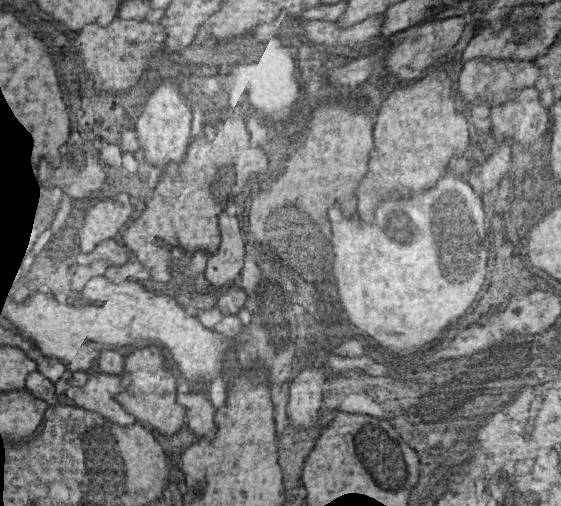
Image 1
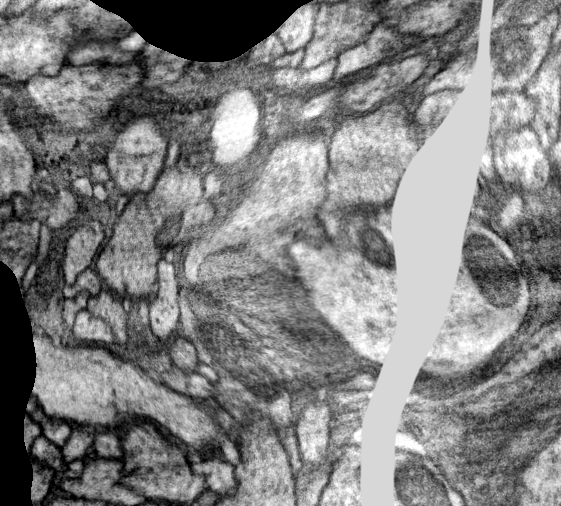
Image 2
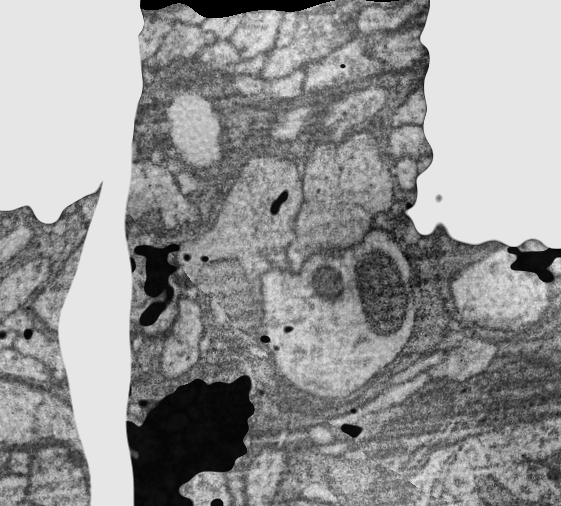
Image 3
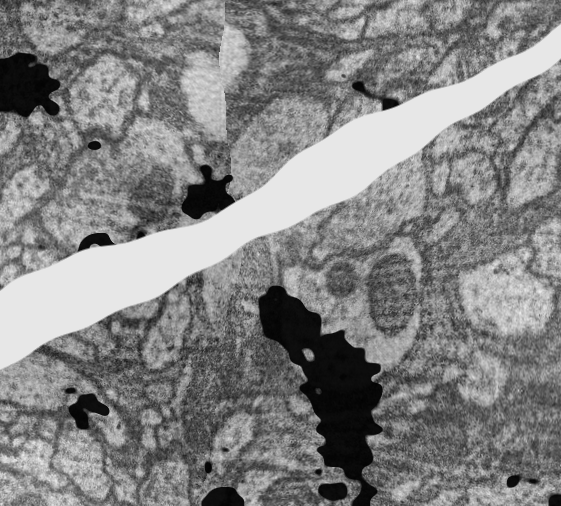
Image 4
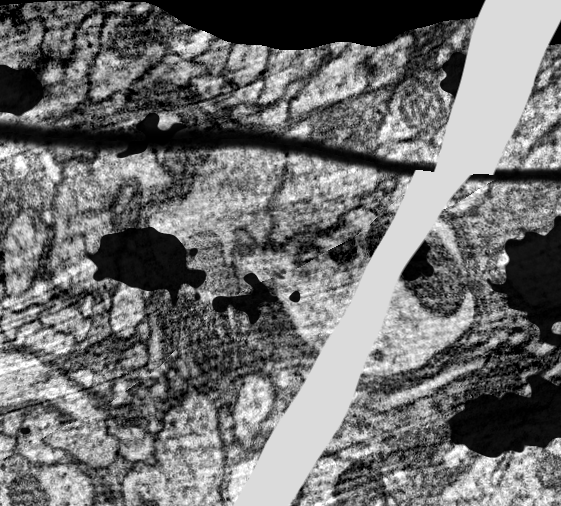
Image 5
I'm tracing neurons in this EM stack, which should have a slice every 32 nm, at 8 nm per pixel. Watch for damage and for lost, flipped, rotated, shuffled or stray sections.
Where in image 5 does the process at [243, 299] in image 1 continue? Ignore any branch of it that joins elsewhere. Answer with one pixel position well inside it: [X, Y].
[137, 357]

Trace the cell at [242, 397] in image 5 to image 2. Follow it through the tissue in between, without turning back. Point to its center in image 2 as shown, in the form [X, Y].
[313, 431]

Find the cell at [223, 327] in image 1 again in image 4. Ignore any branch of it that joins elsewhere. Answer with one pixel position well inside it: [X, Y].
[151, 417]

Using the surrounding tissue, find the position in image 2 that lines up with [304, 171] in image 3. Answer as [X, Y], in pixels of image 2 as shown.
[330, 139]

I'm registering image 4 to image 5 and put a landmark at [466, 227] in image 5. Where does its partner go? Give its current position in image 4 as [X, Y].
[433, 251]

